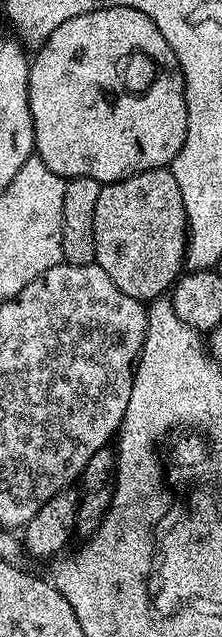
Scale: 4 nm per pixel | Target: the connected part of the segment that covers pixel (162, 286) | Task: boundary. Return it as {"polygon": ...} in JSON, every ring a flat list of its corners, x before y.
{"polygon":[[158,167,115,183,102,184,97,193,97,209,93,209,93,245,95,266,109,273,109,281,113,281,121,293,129,293,129,297,140,301,166,296,184,270,187,257,185,201,181,197,181,185,177,185,177,177,173,177,171,170]]}

